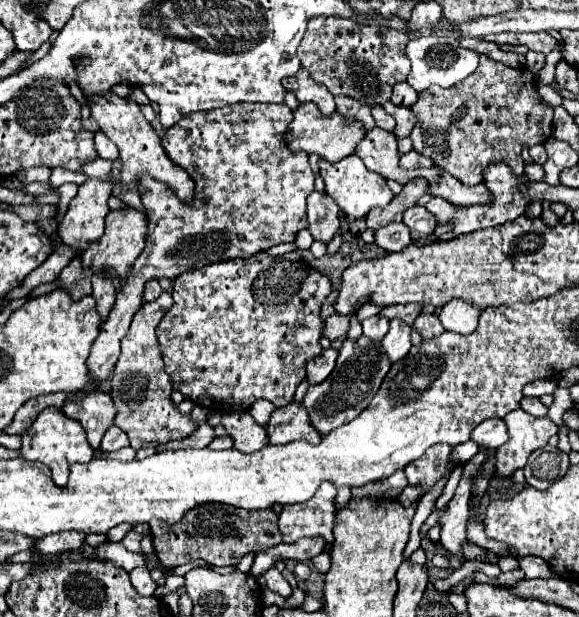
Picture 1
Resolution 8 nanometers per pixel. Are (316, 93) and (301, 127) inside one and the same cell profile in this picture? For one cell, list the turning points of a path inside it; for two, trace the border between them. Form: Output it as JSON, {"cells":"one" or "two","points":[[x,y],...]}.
{"cells":"two","points":[[301,104],[315,103],[320,108],[322,115],[326,117],[329,117],[337,110]]}

